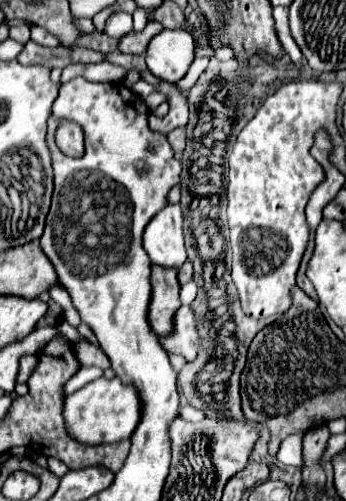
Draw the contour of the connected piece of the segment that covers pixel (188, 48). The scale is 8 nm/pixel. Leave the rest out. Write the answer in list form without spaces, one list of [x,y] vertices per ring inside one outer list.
[[[164,29],[148,45],[148,71],[162,81],[176,83],[190,69],[194,61],[194,49],[194,37],[190,35],[190,31]]]

